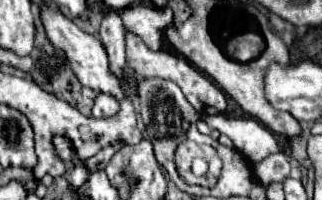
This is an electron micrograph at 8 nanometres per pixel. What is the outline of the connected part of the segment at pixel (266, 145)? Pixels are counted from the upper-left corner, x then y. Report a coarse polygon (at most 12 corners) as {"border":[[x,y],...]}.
{"border":[[202,116],[232,138],[252,162],[278,150],[272,132],[252,118]]}

